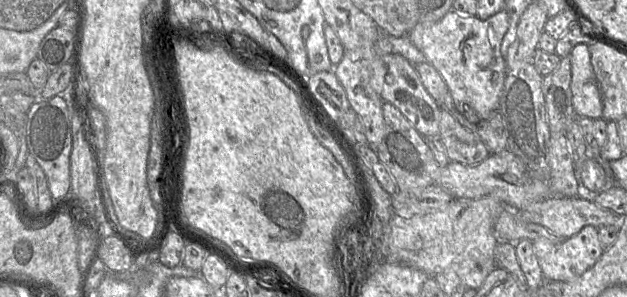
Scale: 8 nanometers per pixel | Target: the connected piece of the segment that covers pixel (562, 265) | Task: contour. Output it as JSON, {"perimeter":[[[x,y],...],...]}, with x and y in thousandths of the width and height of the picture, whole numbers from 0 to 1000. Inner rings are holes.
{"perimeter":[[[944,758],[931,761],[920,788],[893,818],[858,805],[848,815],[871,946],[912,946],[941,906],[959,865],[962,835],[954,805],[954,774]]]}

